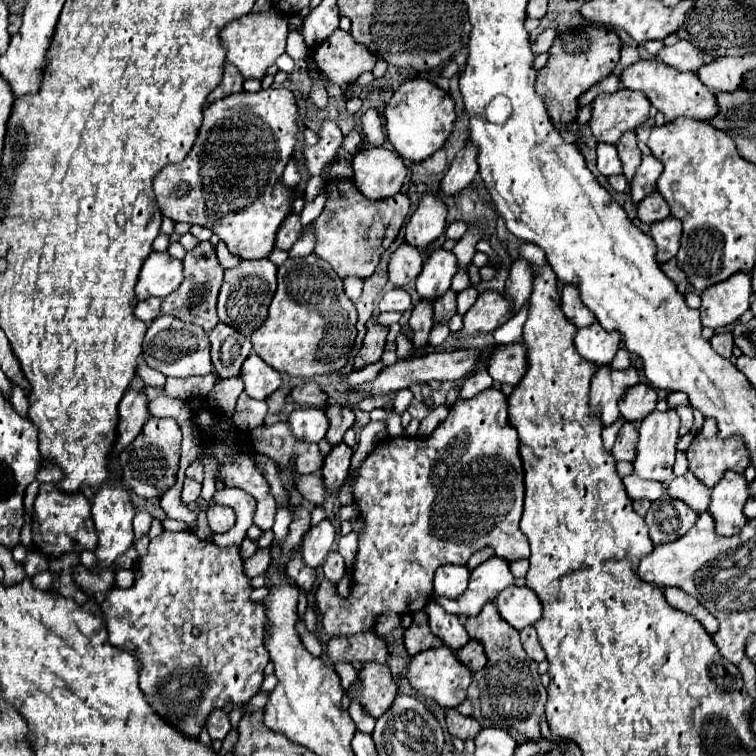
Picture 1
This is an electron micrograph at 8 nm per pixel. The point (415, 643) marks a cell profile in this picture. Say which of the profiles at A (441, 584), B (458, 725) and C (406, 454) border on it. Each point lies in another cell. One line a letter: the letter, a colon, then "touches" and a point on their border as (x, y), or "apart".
A: apart
B: apart
C: touches (417, 611)

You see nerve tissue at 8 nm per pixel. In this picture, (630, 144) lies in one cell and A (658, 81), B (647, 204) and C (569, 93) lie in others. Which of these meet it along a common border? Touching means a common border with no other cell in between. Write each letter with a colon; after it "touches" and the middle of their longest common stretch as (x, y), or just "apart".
A: apart
B: apart
C: apart

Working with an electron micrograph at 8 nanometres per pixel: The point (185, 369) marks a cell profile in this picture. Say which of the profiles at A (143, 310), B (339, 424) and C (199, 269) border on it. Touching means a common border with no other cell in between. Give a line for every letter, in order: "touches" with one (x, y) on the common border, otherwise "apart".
A: touches (153, 319)
B: apart
C: touches (185, 322)

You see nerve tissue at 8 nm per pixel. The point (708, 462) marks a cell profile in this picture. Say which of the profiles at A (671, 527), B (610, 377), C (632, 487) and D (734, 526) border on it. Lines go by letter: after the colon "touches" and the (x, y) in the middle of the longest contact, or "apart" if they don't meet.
A: apart
B: apart
C: apart
D: touches (727, 471)

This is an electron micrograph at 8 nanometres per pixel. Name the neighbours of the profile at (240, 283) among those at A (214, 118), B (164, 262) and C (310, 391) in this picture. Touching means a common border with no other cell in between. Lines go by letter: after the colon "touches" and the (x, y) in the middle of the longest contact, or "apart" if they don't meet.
A: touches (255, 258)
B: apart
C: apart

